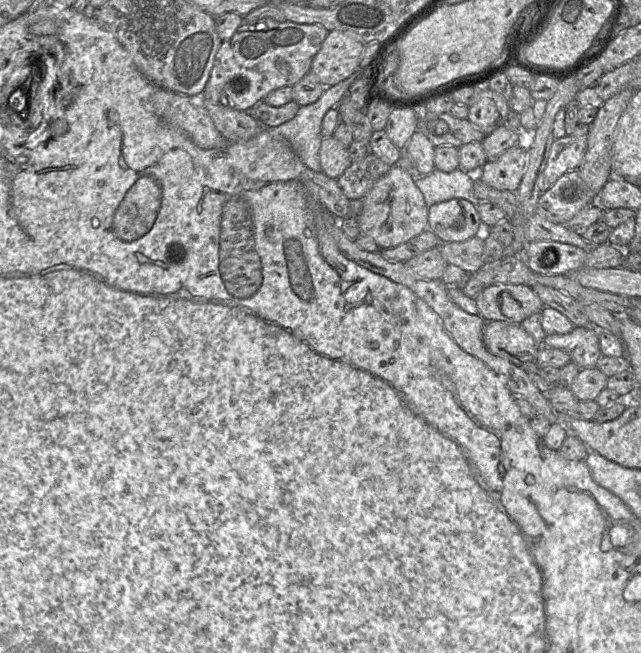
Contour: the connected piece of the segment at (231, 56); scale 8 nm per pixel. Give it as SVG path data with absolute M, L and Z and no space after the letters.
M267 18L254 25L243 22L230 39L222 42L216 54L209 80L201 94L201 99L204 103L249 111L262 102L272 91L284 86L293 86L309 73L312 60L320 50L328 32L326 28L317 23L299 24L290 21L278 23Z

